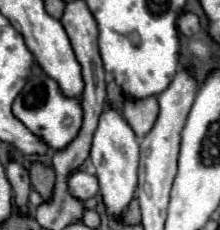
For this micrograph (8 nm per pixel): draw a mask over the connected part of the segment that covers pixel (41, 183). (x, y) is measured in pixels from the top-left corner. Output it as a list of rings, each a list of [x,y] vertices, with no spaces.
[[[40,162],[32,164],[30,168],[30,182],[32,182],[32,188],[44,198],[44,200],[50,200],[52,198],[52,192],[54,192],[54,170],[52,168],[46,168],[42,166]]]

